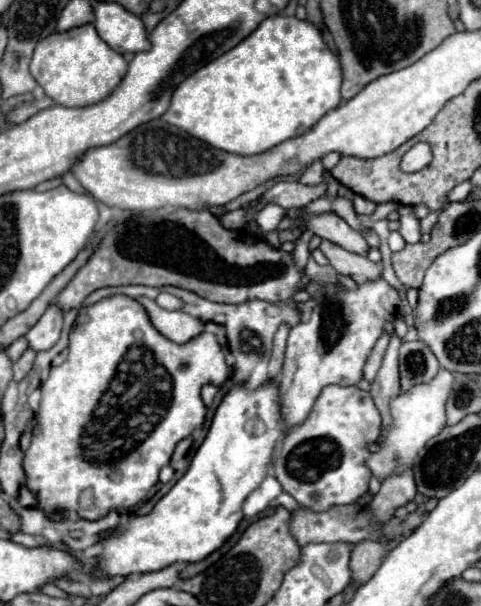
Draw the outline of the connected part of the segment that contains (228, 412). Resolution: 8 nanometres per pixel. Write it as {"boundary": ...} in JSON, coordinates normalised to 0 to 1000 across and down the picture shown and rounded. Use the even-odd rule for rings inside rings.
{"boundary":[[[553,629],[536,642],[516,642],[507,632],[486,635],[453,668],[437,711],[407,744],[391,777],[383,787],[324,830],[324,837],[295,853],[270,853],[262,870],[254,873],[249,886],[220,883],[212,889],[212,913],[208,913],[208,936],[216,949],[274,949],[274,946],[308,946],[333,942],[358,929],[403,929],[428,922],[437,913],[462,903],[462,896],[491,876],[495,863],[503,860],[503,833],[511,820],[541,804],[545,790],[557,784],[565,751],[574,731],[595,715],[595,698],[586,688],[586,655],[582,655],[582,632]]]}

